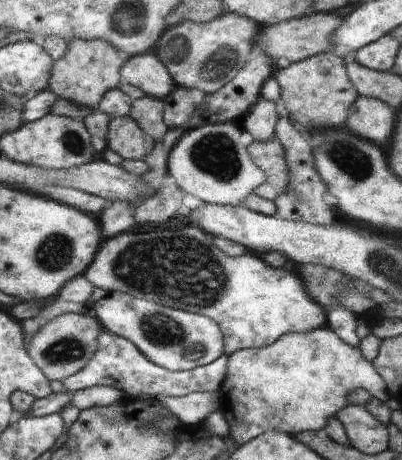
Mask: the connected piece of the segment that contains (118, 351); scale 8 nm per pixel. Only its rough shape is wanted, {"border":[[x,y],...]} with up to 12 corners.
{"border":[[103,329],[97,352],[66,391],[36,398],[30,416],[60,414],[90,386],[161,399],[218,393],[224,354],[193,370],[166,369]]}

